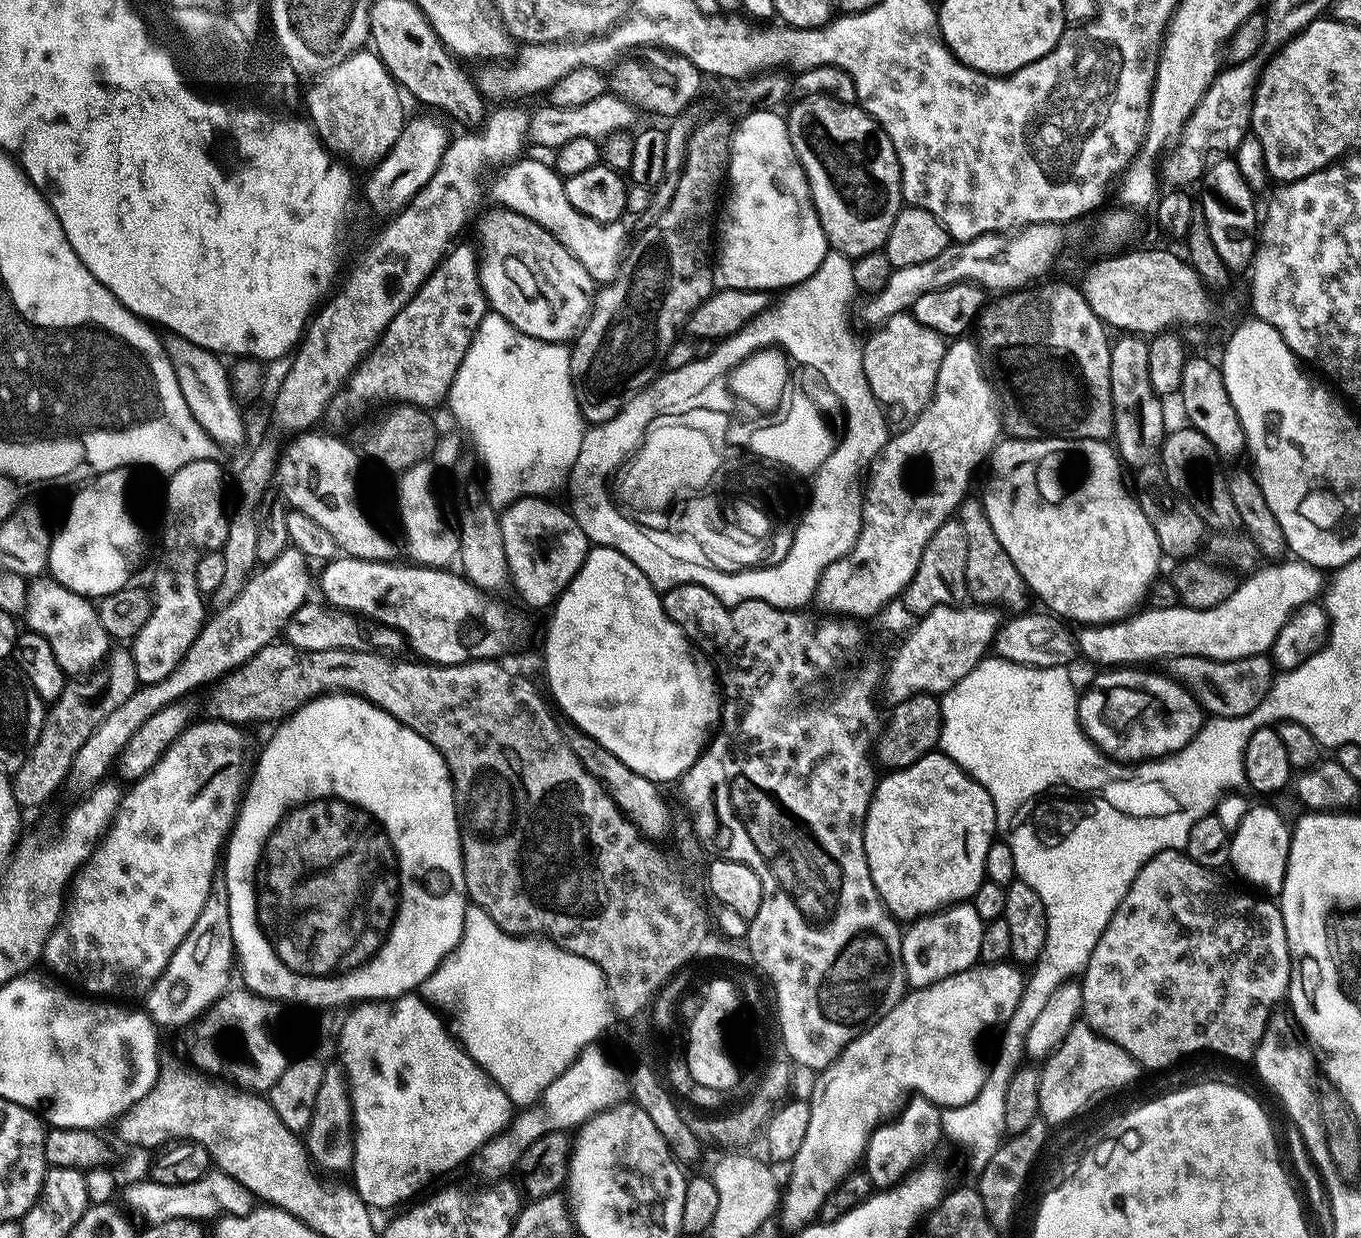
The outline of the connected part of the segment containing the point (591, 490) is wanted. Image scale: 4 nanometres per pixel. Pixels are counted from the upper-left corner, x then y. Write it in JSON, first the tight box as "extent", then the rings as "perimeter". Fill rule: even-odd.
{"extent":[566,251,890,610],"perimeter":[[[828,251],[826,258],[822,258],[822,266],[818,266],[810,278],[795,284],[781,296],[784,297],[777,304],[776,301],[769,303],[733,336],[717,343],[709,356],[701,355],[688,365],[661,371],[646,387],[633,391],[618,414],[601,424],[585,427],[582,446],[576,449],[576,457],[566,481],[568,496],[572,499],[572,517],[593,545],[613,548],[618,550],[618,554],[626,554],[658,590],[697,584],[706,586],[706,590],[713,592],[723,604],[729,606],[747,600],[761,600],[770,602],[770,606],[775,608],[800,610],[805,607],[803,604],[807,600],[809,603],[815,597],[822,574],[835,560],[846,555],[858,538],[864,509],[861,476],[888,443],[890,425],[883,408],[870,390],[870,382],[866,382],[864,345],[861,337],[856,337],[852,329],[852,303],[858,299],[852,260],[841,252]],[[773,346],[787,353],[797,365],[816,370],[821,375],[824,387],[832,392],[839,406],[841,404],[844,407],[848,420],[845,436],[839,437],[835,450],[826,458],[826,462],[822,462],[820,479],[815,482],[816,500],[811,511],[807,511],[800,536],[796,536],[796,548],[792,548],[792,556],[788,556],[780,568],[772,568],[772,572],[756,572],[756,576],[720,576],[720,572],[712,572],[712,569],[673,560],[666,549],[657,548],[652,540],[640,532],[639,523],[628,524],[628,520],[620,520],[620,516],[616,516],[608,496],[604,496],[604,476],[616,476],[619,473],[624,459],[627,456],[629,459],[639,448],[644,432],[654,418],[666,414],[668,408],[684,404],[684,400],[688,400],[688,396],[693,396],[695,392],[702,392],[713,378],[724,376],[729,368],[737,368],[745,356]]]}

